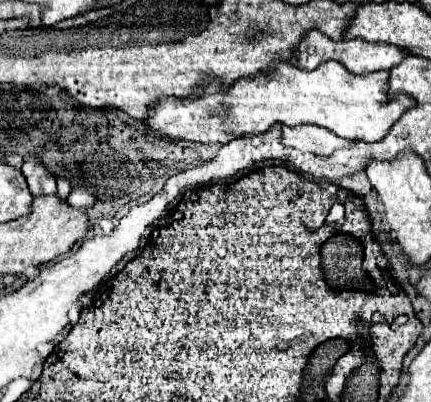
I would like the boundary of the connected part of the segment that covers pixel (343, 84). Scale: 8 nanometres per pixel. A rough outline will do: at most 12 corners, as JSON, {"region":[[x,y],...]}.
{"region":[[276,62],[156,98],[162,136],[226,144],[274,122],[378,142],[414,102],[388,72]]}

